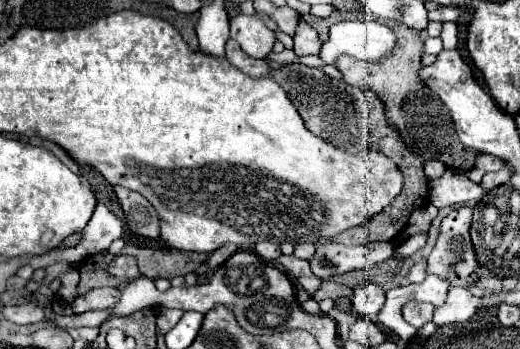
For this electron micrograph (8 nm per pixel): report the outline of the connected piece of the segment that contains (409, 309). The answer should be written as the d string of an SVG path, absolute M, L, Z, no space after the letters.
M405 303L403 305L403 319L413 325L415 329L421 329L427 321L433 319L433 307L429 303Z

